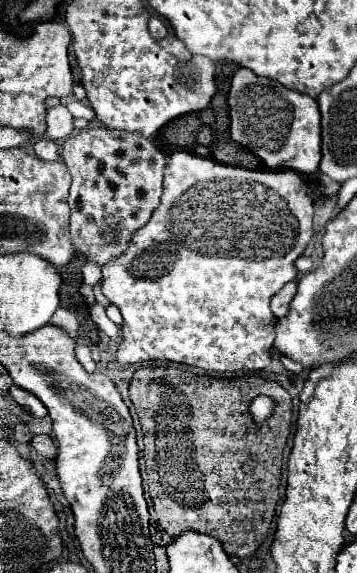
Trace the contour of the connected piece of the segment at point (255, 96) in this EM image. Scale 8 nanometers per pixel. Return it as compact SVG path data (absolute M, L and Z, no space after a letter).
M239 69L229 89L231 109L231 137L261 157L269 169L289 169L301 175L317 175L325 189L325 195L335 195L339 183L325 177L319 171L321 161L321 127L319 105L309 95L287 89L277 81L257 77L249 69Z

